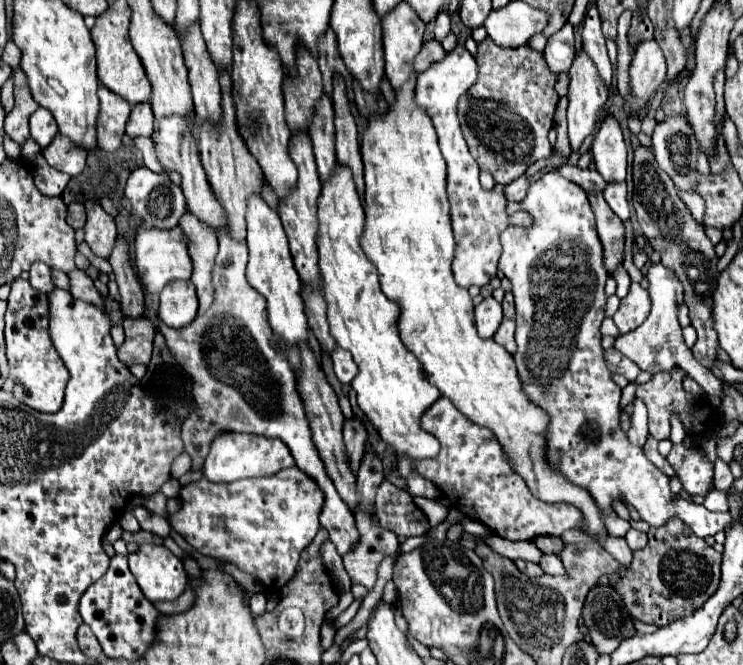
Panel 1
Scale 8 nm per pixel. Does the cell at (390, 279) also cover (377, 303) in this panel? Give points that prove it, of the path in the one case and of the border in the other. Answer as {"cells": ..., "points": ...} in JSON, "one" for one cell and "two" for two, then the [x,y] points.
{"cells":"two","points":[[363,232],[359,242],[365,256],[367,256],[371,264],[375,265],[383,294],[399,303],[400,318],[398,327],[400,337],[408,349]]}

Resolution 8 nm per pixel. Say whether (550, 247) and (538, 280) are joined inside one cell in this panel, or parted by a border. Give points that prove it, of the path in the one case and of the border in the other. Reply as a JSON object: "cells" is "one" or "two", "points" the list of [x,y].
{"cells":"one","points":[[554,252],[542,278]]}

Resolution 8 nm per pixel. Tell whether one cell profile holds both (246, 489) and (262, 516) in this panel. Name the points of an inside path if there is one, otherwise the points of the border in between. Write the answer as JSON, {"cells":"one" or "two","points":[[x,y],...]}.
{"cells":"one","points":[[256,503],[258,516]]}

